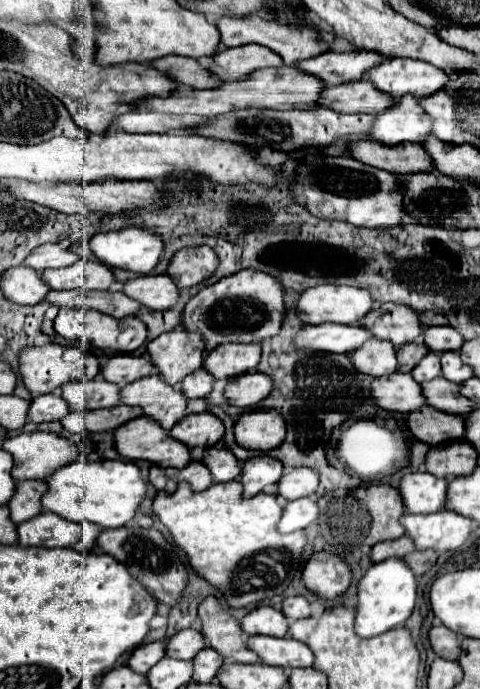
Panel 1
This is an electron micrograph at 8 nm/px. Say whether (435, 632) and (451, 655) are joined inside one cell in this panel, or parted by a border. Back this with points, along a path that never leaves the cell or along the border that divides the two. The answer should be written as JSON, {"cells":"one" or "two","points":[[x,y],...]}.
{"cells":"one","points":[[447,643]]}

